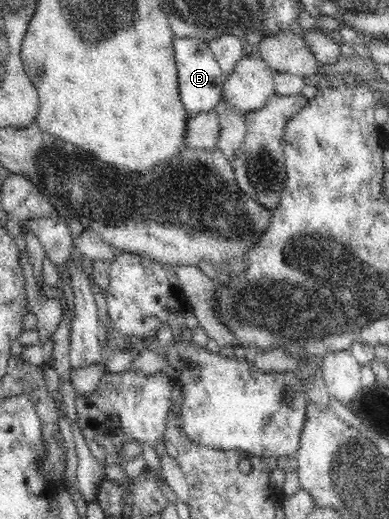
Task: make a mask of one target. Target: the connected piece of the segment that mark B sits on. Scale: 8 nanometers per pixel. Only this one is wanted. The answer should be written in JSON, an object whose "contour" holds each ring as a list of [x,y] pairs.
{"contour":[[[180,38],[173,40],[176,67],[179,72],[179,91],[188,115],[196,115],[215,109],[223,98],[223,86],[229,75],[224,74],[215,54],[207,41],[201,38]]]}

